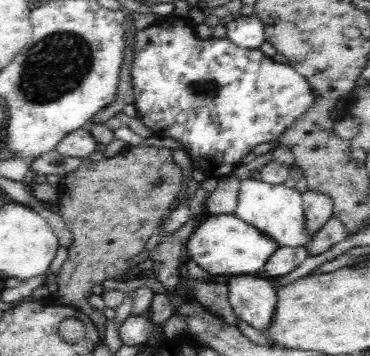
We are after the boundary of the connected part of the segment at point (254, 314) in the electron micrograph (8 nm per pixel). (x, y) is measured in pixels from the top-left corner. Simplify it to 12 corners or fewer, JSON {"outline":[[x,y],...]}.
{"outline":[[263,274],[223,279],[229,303],[254,329],[270,326],[277,293]]}

